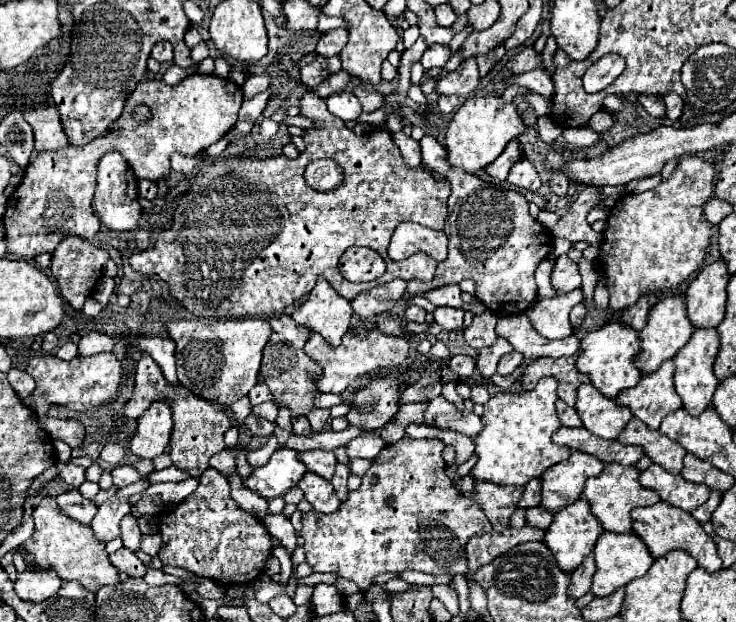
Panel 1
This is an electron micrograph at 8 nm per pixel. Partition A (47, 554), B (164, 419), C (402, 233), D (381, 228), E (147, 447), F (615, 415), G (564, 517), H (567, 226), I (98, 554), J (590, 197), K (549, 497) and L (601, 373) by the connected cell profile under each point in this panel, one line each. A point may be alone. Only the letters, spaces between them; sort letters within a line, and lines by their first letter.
A I
B E
C
D
F
G
H J
K
L

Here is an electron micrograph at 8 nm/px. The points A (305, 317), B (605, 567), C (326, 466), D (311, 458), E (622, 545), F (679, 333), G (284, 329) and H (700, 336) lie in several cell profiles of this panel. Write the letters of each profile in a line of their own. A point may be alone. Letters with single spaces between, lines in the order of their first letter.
A
B E
C D
F
G
H

